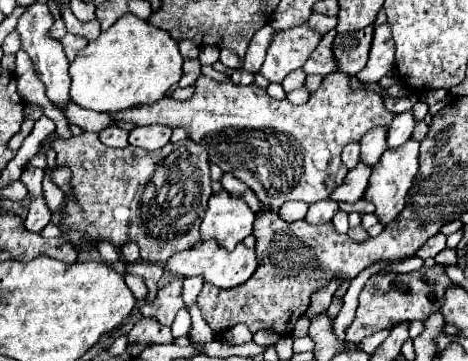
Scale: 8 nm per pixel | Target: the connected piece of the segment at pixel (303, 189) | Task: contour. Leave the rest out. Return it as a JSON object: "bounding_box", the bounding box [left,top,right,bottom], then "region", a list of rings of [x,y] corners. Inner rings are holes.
{"bounding_box":[111,71,393,211],"region":[[[343,71],[327,75],[319,89],[311,93],[311,99],[305,105],[293,105],[287,99],[273,99],[267,95],[265,89],[251,85],[235,85],[231,81],[213,81],[211,77],[199,75],[195,81],[195,93],[187,101],[175,101],[171,97],[163,97],[155,105],[139,105],[121,113],[111,113],[113,119],[129,121],[135,125],[167,125],[167,127],[181,127],[187,135],[203,145],[209,153],[209,161],[219,165],[225,173],[233,173],[239,181],[243,181],[257,199],[271,211],[279,211],[285,201],[303,201],[303,203],[317,203],[331,195],[335,187],[339,187],[347,175],[347,167],[343,167],[341,151],[347,143],[359,141],[371,127],[375,125],[389,125],[393,113],[383,107],[383,99],[369,89],[351,89],[349,75]]]}

